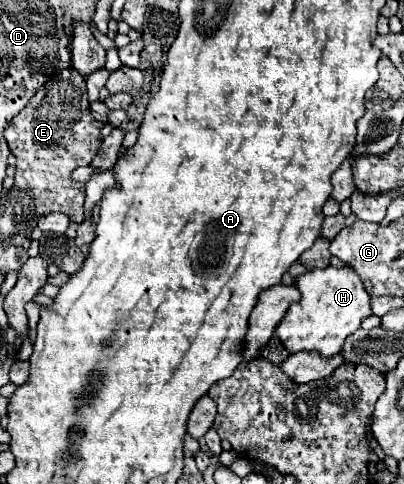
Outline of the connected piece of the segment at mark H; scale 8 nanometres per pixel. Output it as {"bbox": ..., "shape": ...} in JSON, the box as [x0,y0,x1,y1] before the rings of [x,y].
{"bbox":[274,267,372,357],"shape":[[[352,267],[310,269],[296,277],[296,287],[302,297],[290,305],[274,331],[274,335],[290,353],[316,351],[324,357],[332,357],[340,351],[344,339],[360,327],[362,319],[372,315],[370,295]]]}

